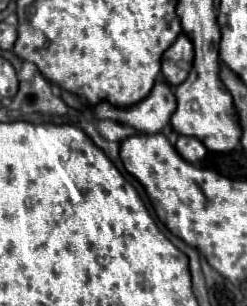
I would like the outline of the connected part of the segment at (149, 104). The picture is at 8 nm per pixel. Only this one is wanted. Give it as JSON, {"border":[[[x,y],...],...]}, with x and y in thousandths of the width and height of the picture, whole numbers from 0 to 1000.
{"border":[[[640,261],[607,314],[526,353],[462,353],[437,333],[405,333],[372,359],[397,386],[445,386],[543,412],[567,431],[632,438],[680,405],[696,366],[713,359],[713,314],[680,268]]]}

